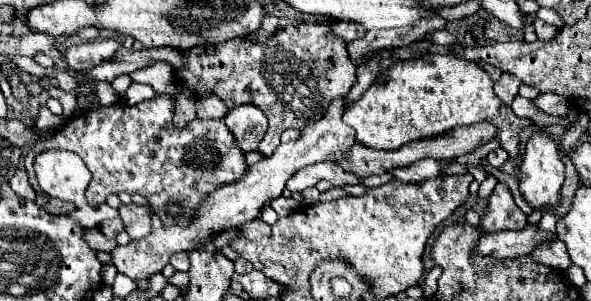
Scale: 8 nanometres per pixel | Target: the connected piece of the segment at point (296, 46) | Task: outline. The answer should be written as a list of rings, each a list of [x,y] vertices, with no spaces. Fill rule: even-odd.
[[[317,17],[313,23],[301,23],[301,25],[287,25],[277,29],[273,35],[269,35],[265,41],[251,41],[249,37],[235,37],[219,45],[199,45],[189,51],[185,51],[185,65],[173,69],[175,79],[191,89],[197,97],[215,93],[229,109],[235,105],[245,105],[251,103],[259,107],[267,121],[269,127],[263,135],[263,141],[257,147],[257,153],[263,157],[269,157],[277,147],[279,147],[279,137],[285,129],[305,129],[309,123],[319,121],[325,115],[327,103],[333,99],[345,97],[349,89],[355,83],[355,67],[347,55],[347,47],[341,39],[329,35],[327,23],[323,17]]]

